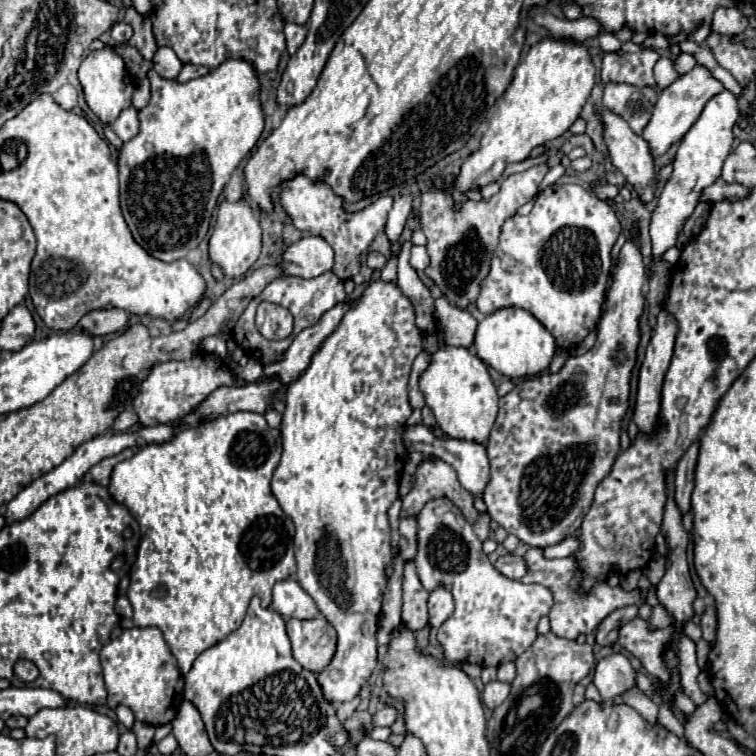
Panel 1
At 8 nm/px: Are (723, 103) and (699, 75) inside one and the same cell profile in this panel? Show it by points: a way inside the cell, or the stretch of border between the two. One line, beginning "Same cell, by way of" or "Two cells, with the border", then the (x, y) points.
Two cells, with the border (677, 145), (696, 123), (702, 110), (704, 110), (704, 106), (707, 106), (707, 103), (718, 94), (727, 91)

